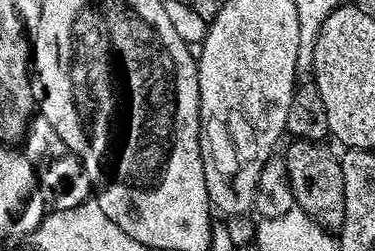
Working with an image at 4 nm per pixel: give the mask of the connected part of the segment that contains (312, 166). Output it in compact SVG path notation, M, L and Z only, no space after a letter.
M296 139L284 153L295 206L329 231L341 230L344 223L344 175L341 158L327 144Z

